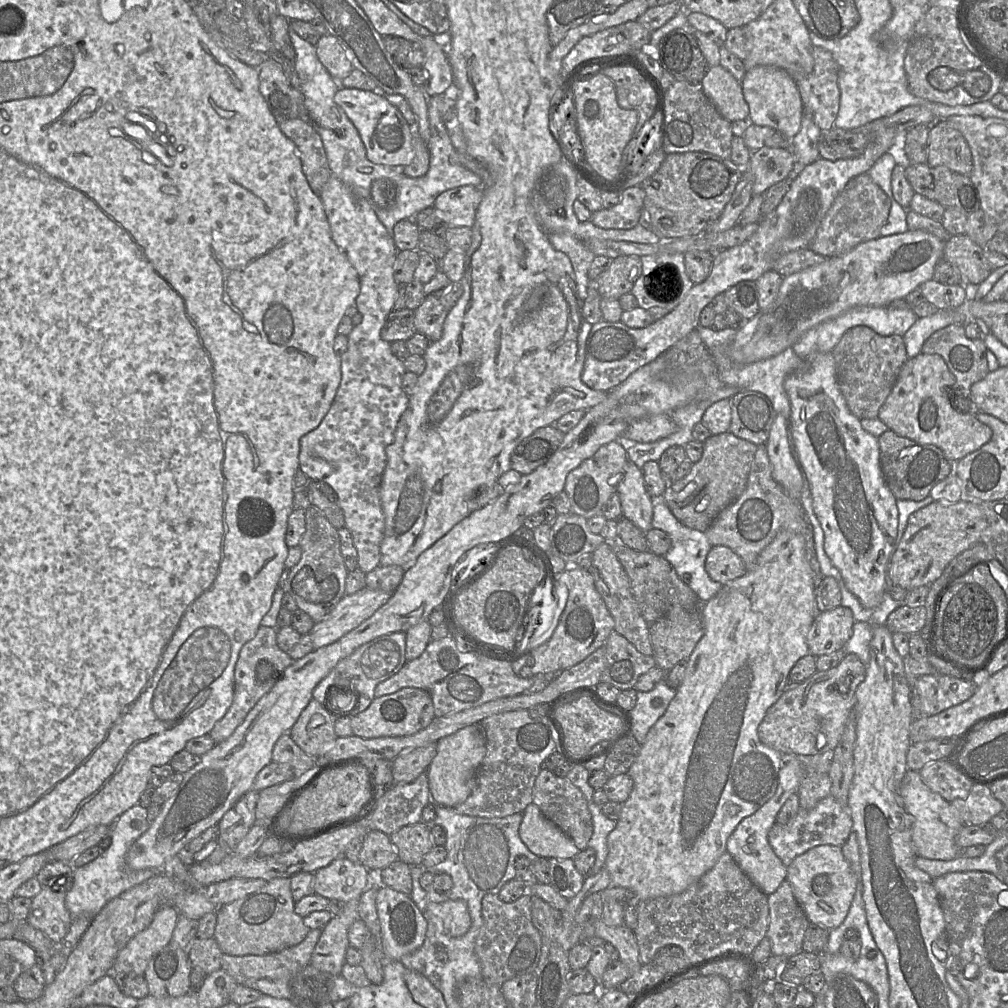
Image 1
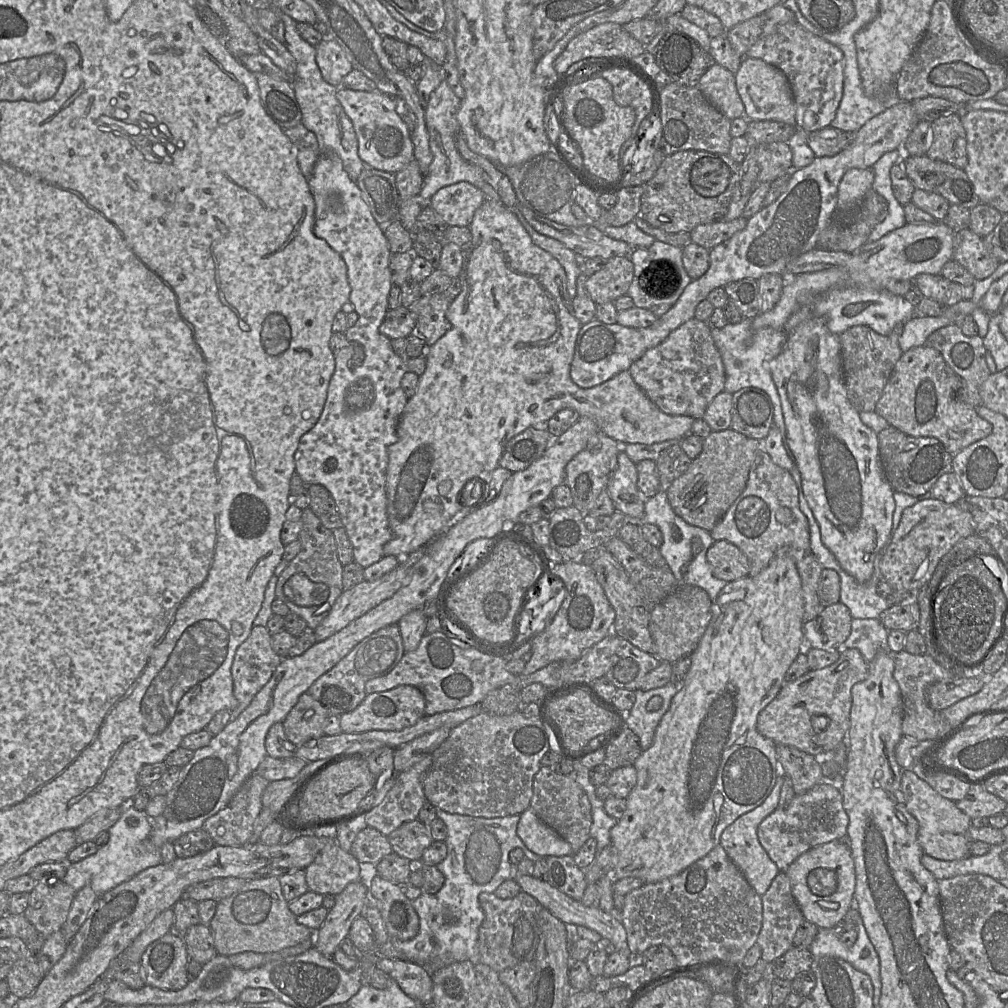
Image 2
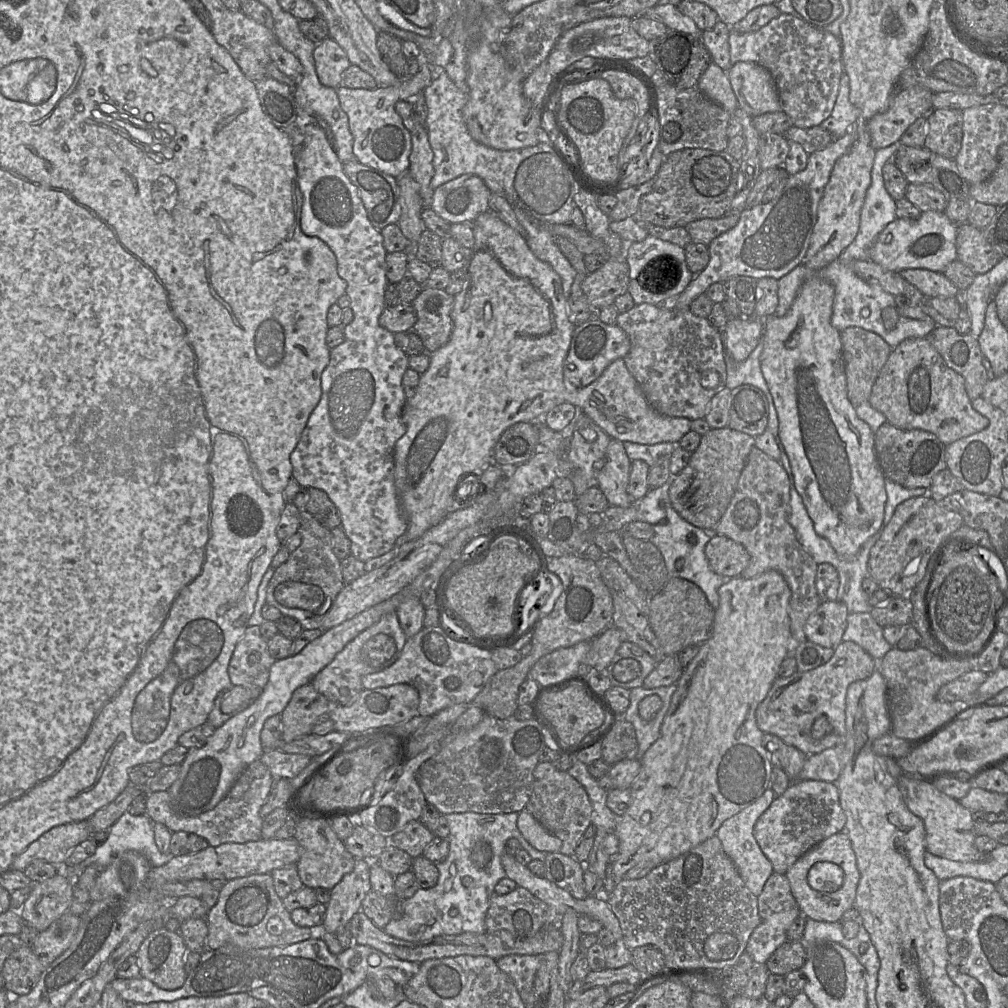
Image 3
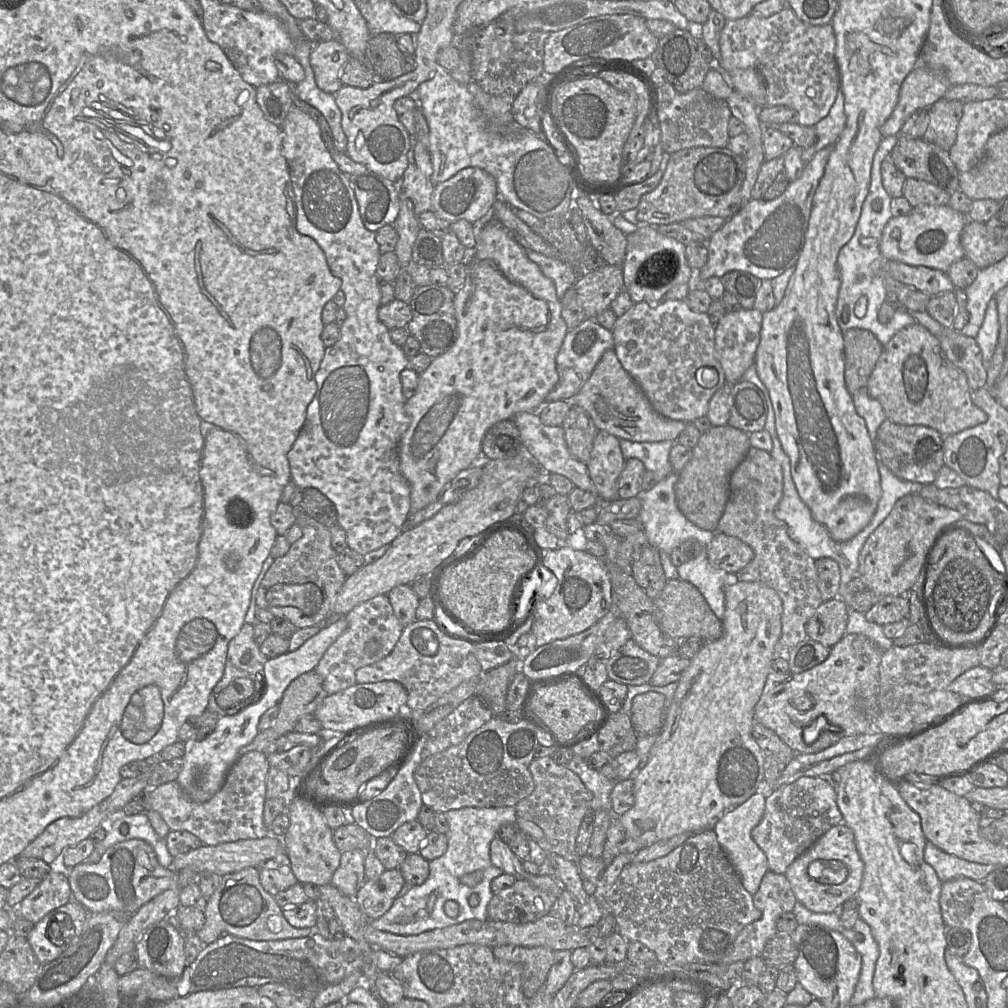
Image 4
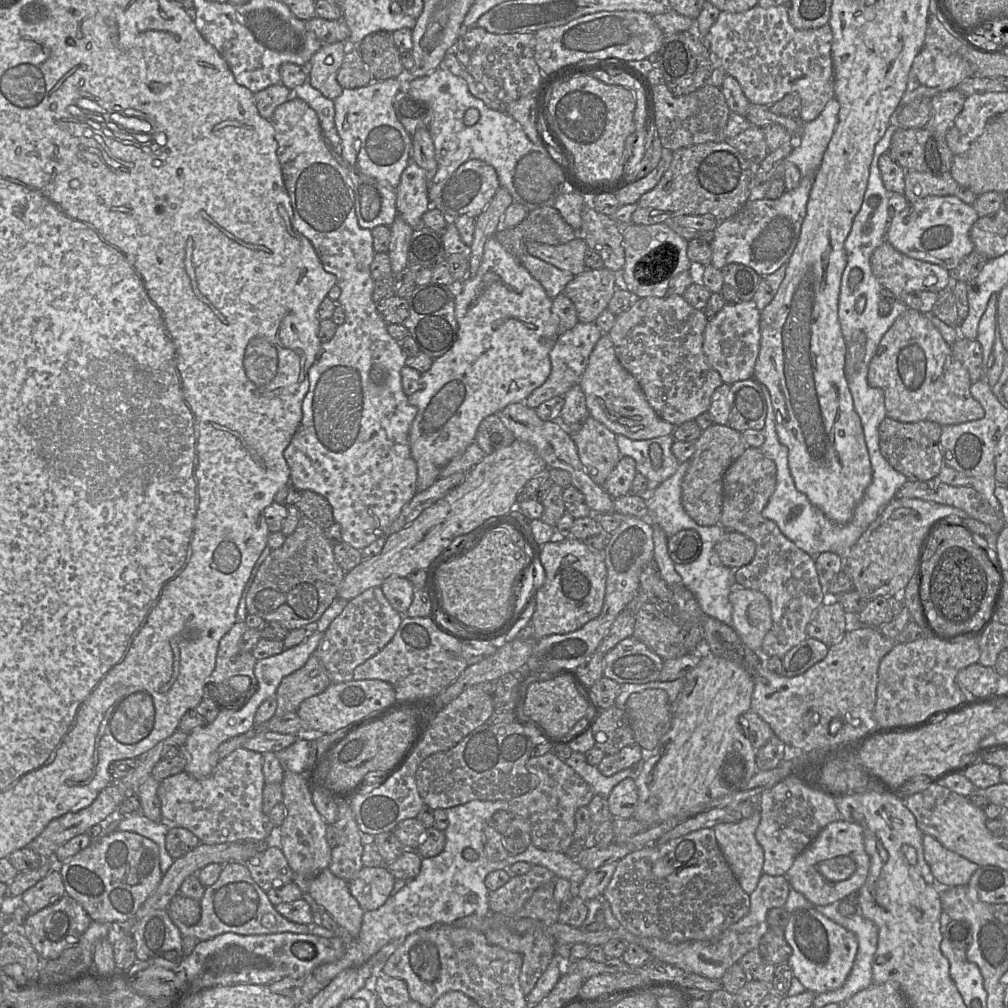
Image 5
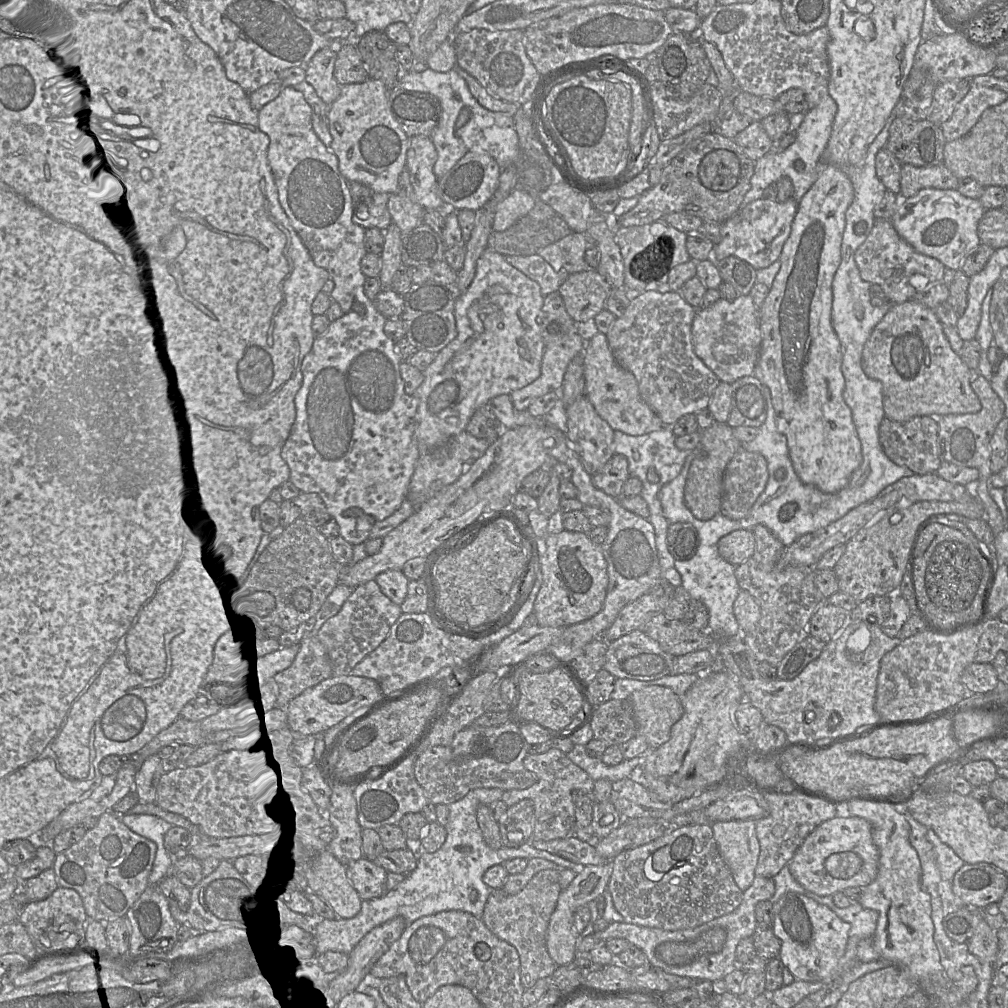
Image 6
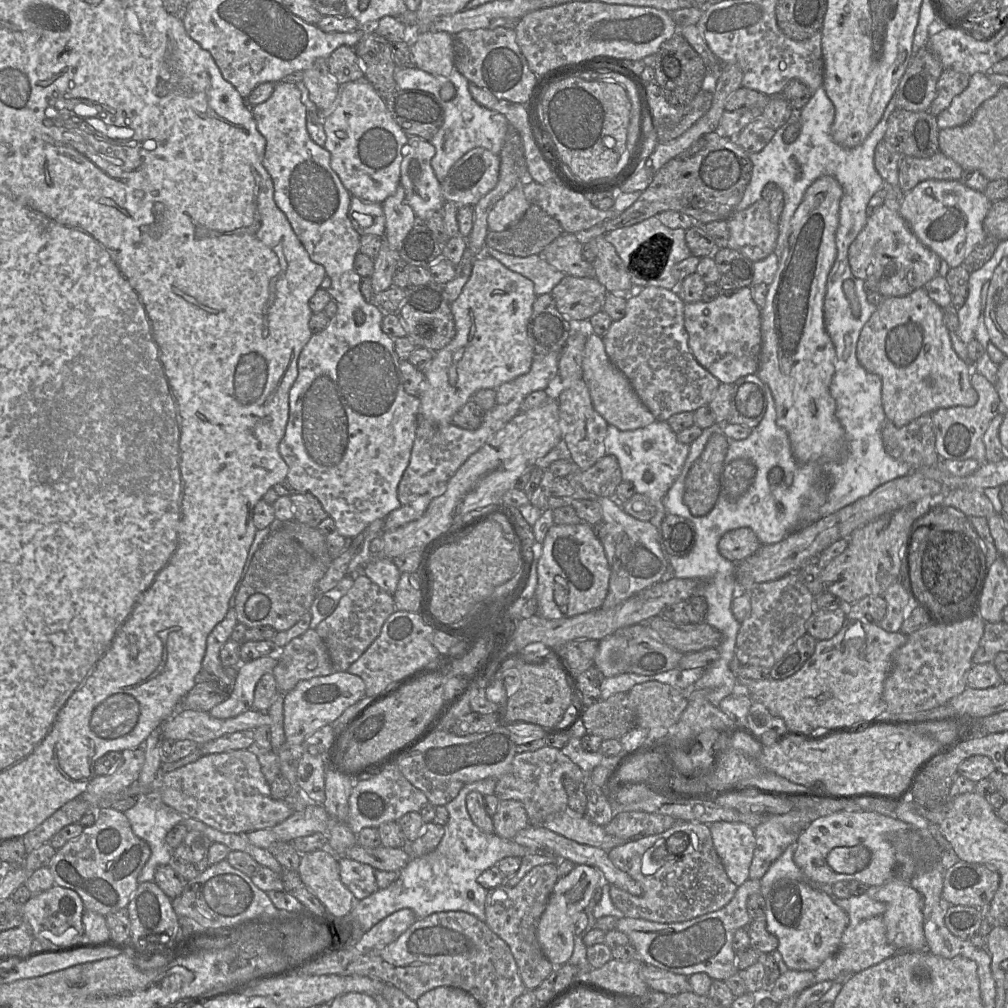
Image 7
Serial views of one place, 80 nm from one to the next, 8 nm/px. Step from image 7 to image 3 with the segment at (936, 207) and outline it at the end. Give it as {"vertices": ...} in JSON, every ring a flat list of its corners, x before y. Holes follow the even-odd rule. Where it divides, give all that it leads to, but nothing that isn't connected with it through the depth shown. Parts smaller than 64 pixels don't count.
{"vertices":[[934,210,922,211,916,219,896,218,878,235,869,251,870,260,893,272,917,268,943,273,957,259,957,228,945,212]]}

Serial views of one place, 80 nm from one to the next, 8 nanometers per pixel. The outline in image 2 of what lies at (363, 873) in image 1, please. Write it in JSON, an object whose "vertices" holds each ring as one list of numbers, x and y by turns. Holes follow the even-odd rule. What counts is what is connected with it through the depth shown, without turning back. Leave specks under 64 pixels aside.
{"vertices":[[331,837,331,841,305,868,305,873,309,890,322,895,337,895,349,883,360,880,361,866,350,852,344,851]]}

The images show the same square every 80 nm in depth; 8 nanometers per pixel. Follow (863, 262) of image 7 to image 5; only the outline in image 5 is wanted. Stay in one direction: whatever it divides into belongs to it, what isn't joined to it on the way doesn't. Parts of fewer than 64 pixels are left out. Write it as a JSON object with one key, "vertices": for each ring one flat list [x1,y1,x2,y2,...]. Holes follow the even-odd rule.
{"vertices":[[887,240,882,241,873,251,870,265,873,275,881,286,890,290,898,300,901,294,917,291,940,293,952,286,950,271,937,264,911,258,898,251]]}

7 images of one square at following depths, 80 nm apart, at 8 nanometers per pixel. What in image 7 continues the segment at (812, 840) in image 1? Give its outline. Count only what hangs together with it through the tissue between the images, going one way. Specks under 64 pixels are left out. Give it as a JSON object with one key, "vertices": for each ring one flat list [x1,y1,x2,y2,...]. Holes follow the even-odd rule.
{"vertices":[[791,811,767,816,755,829,755,850,749,879,760,880,786,848,817,818,815,811]]}

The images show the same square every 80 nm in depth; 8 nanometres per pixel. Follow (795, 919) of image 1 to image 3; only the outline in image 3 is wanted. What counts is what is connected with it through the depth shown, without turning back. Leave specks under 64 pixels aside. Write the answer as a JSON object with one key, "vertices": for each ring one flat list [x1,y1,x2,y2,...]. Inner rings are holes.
{"vertices":[[773,872,764,884,763,890,757,896,760,923,753,930,746,948,755,963,766,963,771,954,787,939,787,930,791,923,799,916,799,906,792,895,790,883,785,874]]}

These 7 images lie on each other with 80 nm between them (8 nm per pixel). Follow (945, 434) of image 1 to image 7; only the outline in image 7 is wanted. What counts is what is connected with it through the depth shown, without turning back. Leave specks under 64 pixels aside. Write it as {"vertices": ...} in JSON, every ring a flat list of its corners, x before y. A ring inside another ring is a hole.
{"vertices":[[924,287,918,288,910,294,902,297,885,297,877,306,876,311,871,315,869,320,862,328,857,342,857,358,862,367,882,380,882,405,886,419,891,421,897,427,906,426,911,421,917,419,924,414,932,414,933,412,955,406,974,406,978,401,978,394,971,384,972,364,963,361,955,352,952,346,950,331,943,322,942,309,928,295]]}

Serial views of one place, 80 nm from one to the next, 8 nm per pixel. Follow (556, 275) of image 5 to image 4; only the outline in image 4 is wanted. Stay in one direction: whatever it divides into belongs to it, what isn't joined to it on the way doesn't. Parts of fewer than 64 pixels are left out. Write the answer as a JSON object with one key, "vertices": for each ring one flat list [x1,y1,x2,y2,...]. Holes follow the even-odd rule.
{"vertices":[[525,249,525,252,528,258,539,266,542,273,554,282,559,299,578,279,577,272,563,260,545,256,532,249]]}

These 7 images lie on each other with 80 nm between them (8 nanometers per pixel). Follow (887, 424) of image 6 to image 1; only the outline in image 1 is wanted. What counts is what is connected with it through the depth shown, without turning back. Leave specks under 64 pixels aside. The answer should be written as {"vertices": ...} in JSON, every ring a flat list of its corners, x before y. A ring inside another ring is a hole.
{"vertices":[[890,429,878,437,878,444,883,477,896,499,923,500,937,483,954,473,954,463,935,445,919,444]]}

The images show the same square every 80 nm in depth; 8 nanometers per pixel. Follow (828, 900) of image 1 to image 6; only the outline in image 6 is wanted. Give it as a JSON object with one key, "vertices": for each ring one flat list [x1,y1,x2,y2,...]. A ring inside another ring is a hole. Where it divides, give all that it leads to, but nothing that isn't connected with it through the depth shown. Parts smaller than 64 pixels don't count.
{"vertices":[[838,815,818,825,788,863,794,879,819,896,832,896,850,887,865,887,878,873,879,850,872,839,871,824,860,817]]}

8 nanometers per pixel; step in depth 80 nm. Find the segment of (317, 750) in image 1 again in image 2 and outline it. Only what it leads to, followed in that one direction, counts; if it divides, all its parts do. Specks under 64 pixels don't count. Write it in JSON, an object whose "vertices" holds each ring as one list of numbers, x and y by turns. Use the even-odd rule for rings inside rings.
{"vertices":[[309,692,303,693,282,724,290,742,300,747,310,740,324,736,324,728,330,713]]}

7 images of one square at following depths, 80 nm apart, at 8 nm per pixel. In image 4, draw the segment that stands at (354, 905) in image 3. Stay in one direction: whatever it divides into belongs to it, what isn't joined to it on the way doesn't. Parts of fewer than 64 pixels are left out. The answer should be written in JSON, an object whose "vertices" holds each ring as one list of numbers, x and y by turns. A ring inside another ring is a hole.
{"vertices":[[353,850,341,855,340,865,333,874,331,884,344,895,355,898,359,889,365,883,366,852]]}

